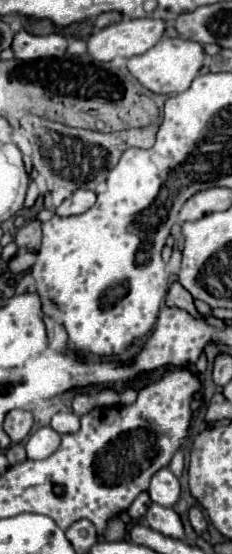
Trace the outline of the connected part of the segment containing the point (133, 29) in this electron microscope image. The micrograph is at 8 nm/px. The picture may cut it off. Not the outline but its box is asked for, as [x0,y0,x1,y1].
[88,18,166,62]

